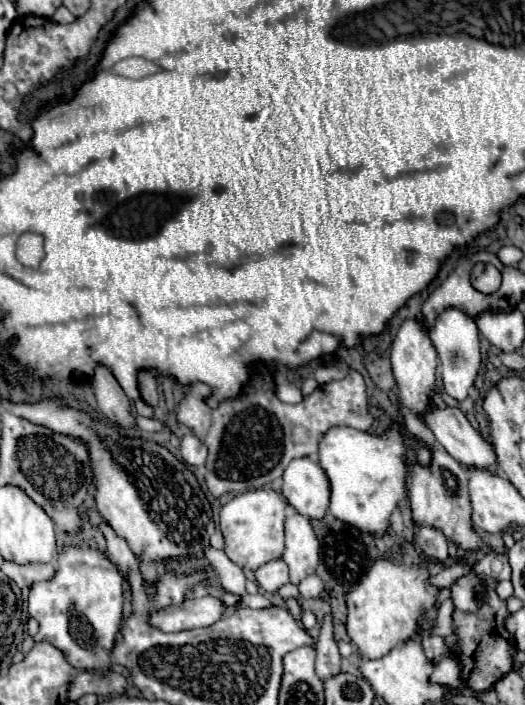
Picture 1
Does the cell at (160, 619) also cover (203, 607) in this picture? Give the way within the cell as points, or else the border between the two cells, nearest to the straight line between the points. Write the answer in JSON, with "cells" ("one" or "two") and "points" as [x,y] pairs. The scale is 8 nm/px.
{"cells":"one","points":[[181,616]]}

